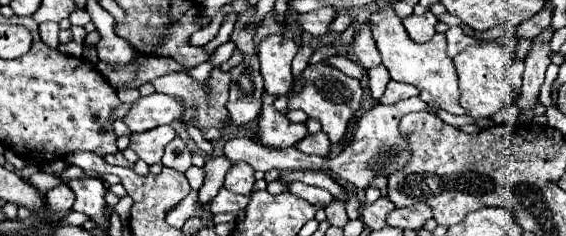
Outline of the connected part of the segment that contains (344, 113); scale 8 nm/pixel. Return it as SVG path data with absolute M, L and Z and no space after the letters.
M323 63L307 65L307 69L303 71L303 77L305 77L305 87L299 95L289 99L289 109L303 109L309 117L319 119L321 125L323 125L323 131L329 137L329 141L337 143L343 137L351 117L359 109L361 95L363 95L359 79L353 79L353 77L341 73L339 69L327 67Z

